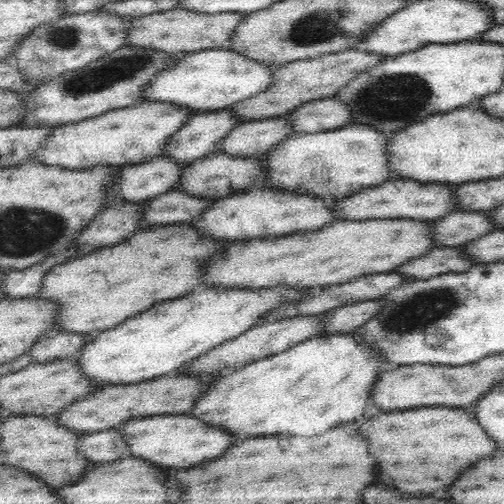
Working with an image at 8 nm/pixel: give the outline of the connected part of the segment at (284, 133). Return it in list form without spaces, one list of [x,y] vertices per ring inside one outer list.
[[[286,117],[244,122],[236,126],[230,134],[226,134],[222,142],[218,142],[215,154],[242,155],[243,158],[258,157],[270,152],[282,140],[288,140],[294,134]]]

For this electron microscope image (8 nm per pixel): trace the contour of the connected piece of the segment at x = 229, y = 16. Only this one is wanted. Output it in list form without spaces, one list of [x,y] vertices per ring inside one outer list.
[[[174,9],[156,12],[143,18],[130,20],[128,27],[128,45],[160,49],[162,52],[186,54],[208,49],[226,48],[228,40],[234,36],[234,30],[248,14],[242,12],[217,12],[214,14]]]

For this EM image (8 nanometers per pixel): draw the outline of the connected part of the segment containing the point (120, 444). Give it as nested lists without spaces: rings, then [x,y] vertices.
[[[120,430],[96,432],[80,438],[78,453],[94,464],[111,463],[130,457],[130,447]]]

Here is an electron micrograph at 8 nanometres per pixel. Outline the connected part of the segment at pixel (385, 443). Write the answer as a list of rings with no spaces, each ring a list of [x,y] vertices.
[[[422,407],[404,411],[380,412],[372,418],[372,428],[366,434],[370,452],[382,454],[376,458],[380,482],[394,486],[406,494],[448,490],[462,472],[478,460],[499,453],[498,444],[478,423],[476,415],[462,407]]]

